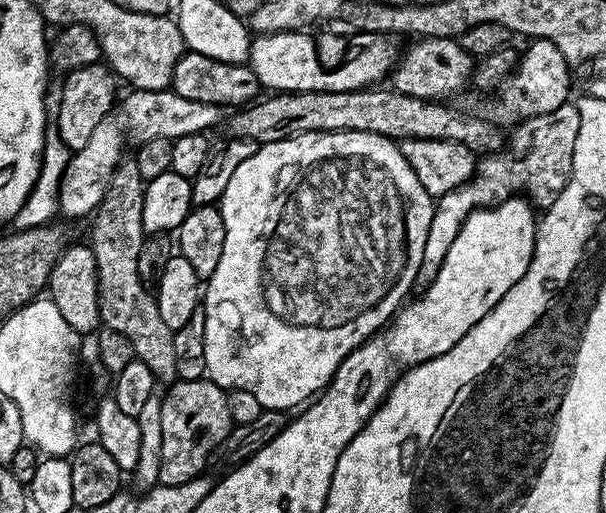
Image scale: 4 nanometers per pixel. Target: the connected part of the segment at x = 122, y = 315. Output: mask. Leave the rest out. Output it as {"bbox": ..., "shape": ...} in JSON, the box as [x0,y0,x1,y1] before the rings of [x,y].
{"bbox":[90,162,176,386],"shape":[[[122,162],[112,173],[106,194],[102,198],[99,208],[94,213],[96,225],[92,228],[90,247],[97,260],[97,278],[99,280],[100,319],[103,327],[110,331],[117,331],[126,335],[134,344],[136,359],[142,361],[156,375],[161,385],[171,386],[176,383],[176,359],[174,358],[175,332],[166,326],[162,314],[158,310],[158,302],[150,291],[149,285],[144,283],[138,272],[138,256],[142,251],[146,237],[142,222],[142,206],[144,205],[145,181],[140,179],[140,171],[134,162]]]}

